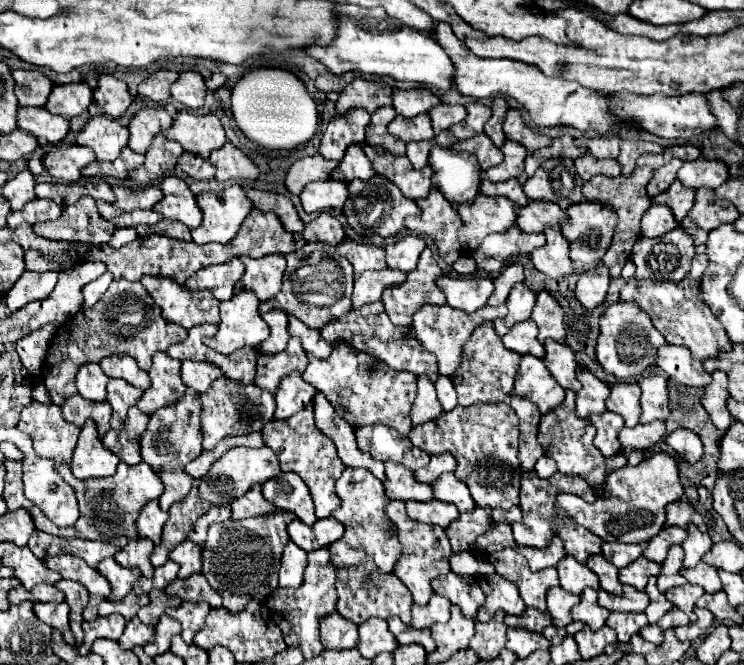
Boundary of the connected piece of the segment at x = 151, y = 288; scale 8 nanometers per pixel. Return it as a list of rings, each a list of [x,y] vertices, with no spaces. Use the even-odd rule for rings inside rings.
[[[142,276],[140,280],[156,304],[162,308],[162,316],[168,322],[192,328],[198,324],[220,324],[220,302],[210,292],[190,292],[176,280]]]

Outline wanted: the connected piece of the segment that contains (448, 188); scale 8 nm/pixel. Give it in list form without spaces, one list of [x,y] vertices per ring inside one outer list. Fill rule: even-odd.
[[[432,148],[428,156],[432,168],[432,184],[452,204],[472,202],[480,192],[482,170],[474,154],[456,152],[452,148]]]

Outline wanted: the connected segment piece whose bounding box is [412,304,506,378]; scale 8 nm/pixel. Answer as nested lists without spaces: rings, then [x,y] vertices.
[[[430,304],[430,306],[422,306],[416,314],[414,314],[414,332],[418,336],[418,340],[424,344],[426,350],[430,350],[436,358],[438,358],[438,372],[442,376],[452,376],[454,370],[460,364],[460,352],[464,342],[470,338],[470,334],[474,332],[476,326],[480,326],[482,322],[490,322],[496,318],[506,316],[506,308],[504,306],[484,306],[482,310],[474,312],[474,314],[466,314],[466,312],[458,312],[454,308],[450,308],[448,304]]]

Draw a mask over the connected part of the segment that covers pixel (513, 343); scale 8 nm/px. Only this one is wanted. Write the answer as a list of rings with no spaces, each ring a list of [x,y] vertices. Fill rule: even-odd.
[[[524,320],[514,324],[514,328],[502,336],[502,342],[508,350],[518,354],[532,354],[536,358],[544,356],[544,346],[538,342],[538,328],[532,320]]]

